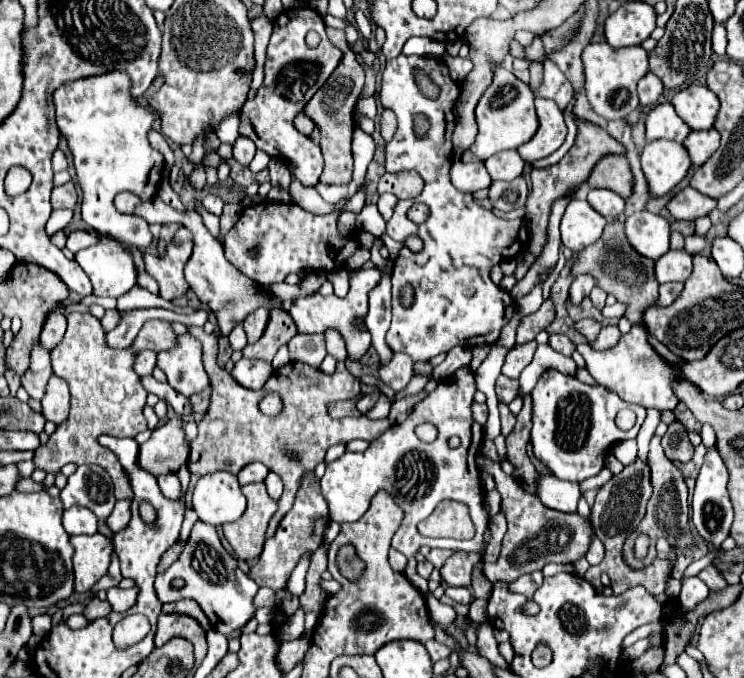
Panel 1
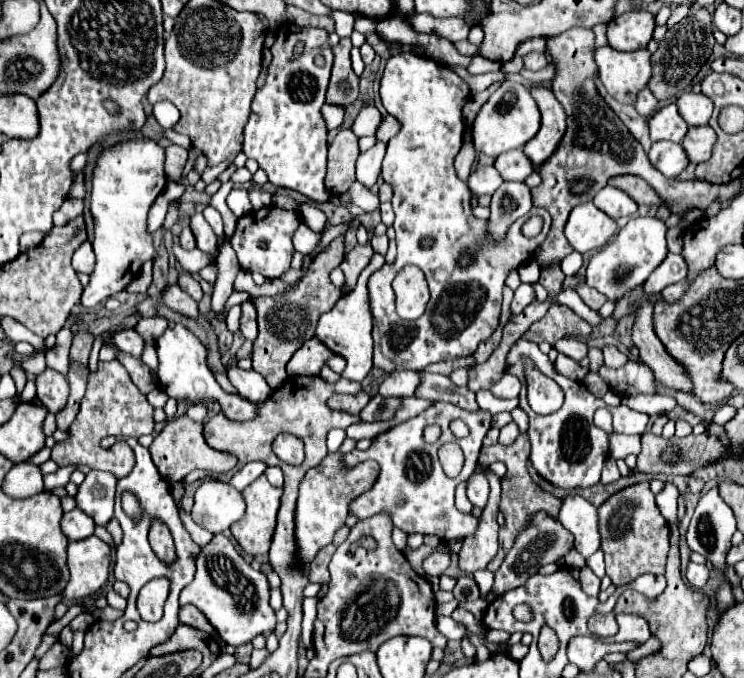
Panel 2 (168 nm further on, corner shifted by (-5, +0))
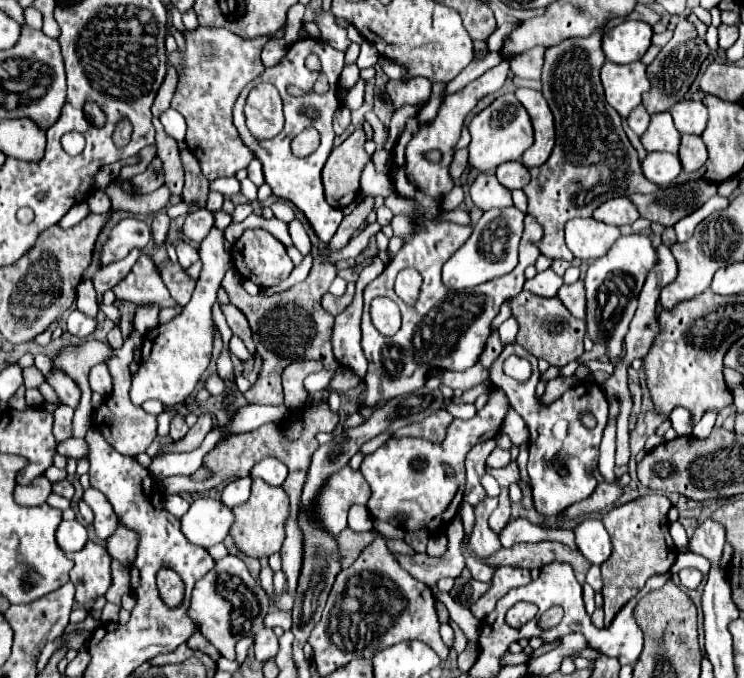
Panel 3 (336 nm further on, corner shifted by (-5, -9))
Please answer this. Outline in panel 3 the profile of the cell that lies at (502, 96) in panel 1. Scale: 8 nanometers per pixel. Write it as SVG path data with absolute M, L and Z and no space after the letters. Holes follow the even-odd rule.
M507 92L501 94L491 106L487 106L483 112L479 112L469 122L471 132L471 144L469 144L469 164L481 172L495 170L503 162L519 160L523 152L533 144L533 126L527 110L523 104L515 98L515 94Z

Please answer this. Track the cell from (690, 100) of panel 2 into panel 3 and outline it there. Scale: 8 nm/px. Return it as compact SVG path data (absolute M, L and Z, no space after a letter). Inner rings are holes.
M681 100L671 106L669 114L673 116L675 128L681 134L701 134L707 126L707 108L703 106L703 102Z

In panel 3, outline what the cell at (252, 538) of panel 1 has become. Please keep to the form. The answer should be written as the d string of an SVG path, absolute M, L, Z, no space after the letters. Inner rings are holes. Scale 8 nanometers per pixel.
M255 478L253 488L251 488L251 498L243 506L233 508L233 514L235 514L235 524L231 526L229 534L233 536L237 548L245 556L263 558L263 556L271 556L279 552L283 538L285 538L283 524L289 516L289 498L281 488L267 486L263 480Z

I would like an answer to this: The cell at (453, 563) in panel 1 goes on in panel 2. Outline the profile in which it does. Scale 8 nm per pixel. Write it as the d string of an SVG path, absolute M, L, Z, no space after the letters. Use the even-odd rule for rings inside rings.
M490 469L485 470L485 475L489 477L491 483L491 495L479 519L477 531L463 541L463 549L459 553L459 567L465 573L475 573L479 569L485 569L487 563L495 557L499 547L497 513L499 513L499 497L502 492L501 481Z

